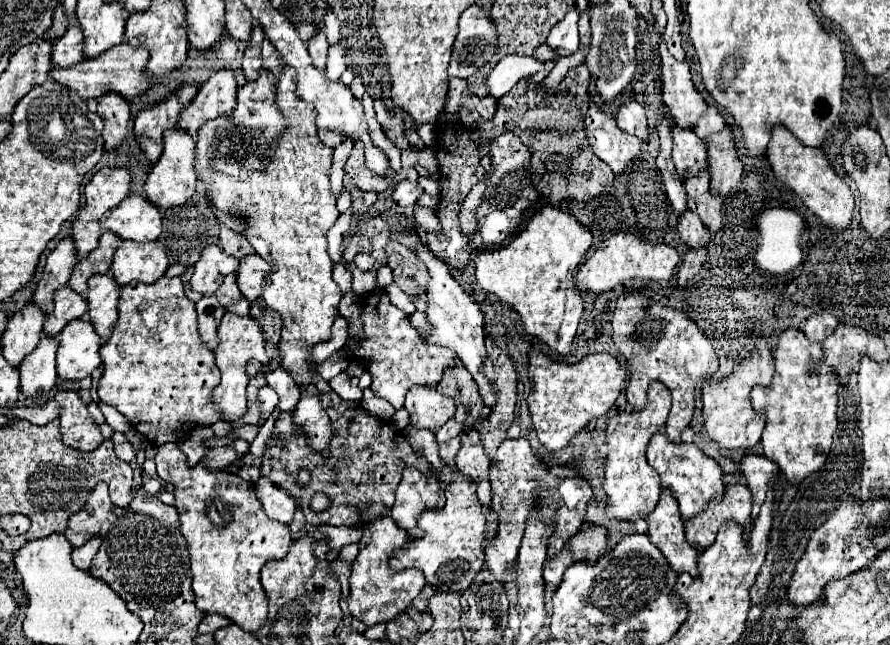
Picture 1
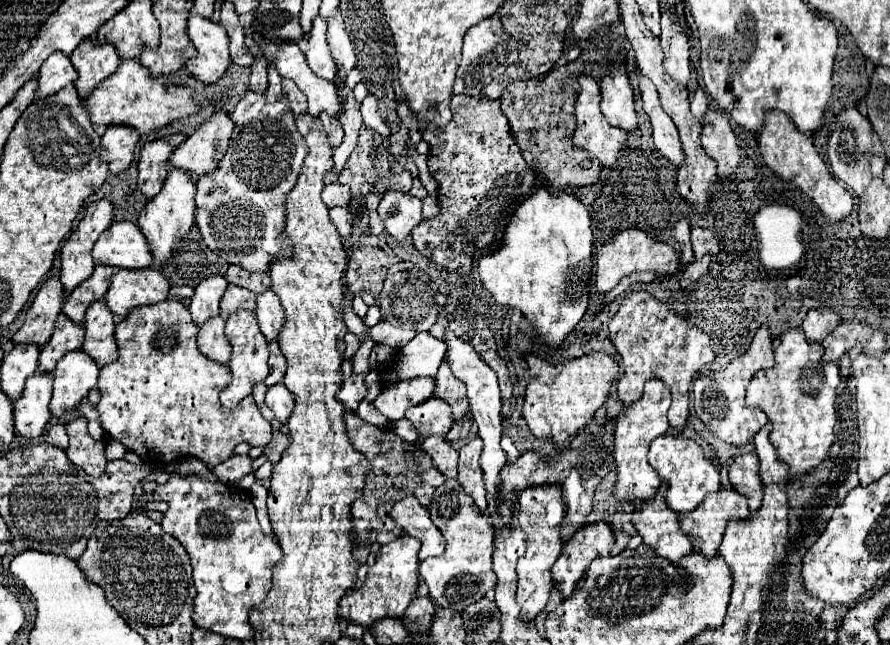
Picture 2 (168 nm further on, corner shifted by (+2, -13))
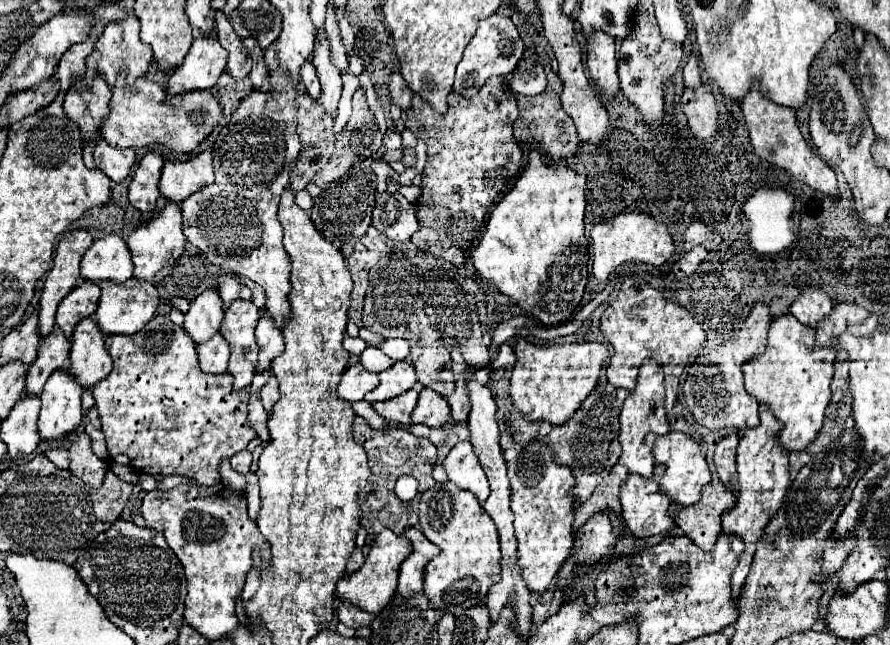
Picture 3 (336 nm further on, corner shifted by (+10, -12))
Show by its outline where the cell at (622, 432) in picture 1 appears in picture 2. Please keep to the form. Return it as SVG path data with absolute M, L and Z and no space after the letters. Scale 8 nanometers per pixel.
M649 379L645 383L643 397L621 409L617 427L615 427L615 451L613 451L613 459L617 463L617 475L619 475L615 497L627 499L627 501L651 499L657 487L661 485L657 471L647 461L647 451L649 451L651 441L659 435L665 435L669 429L669 421L667 421L669 405L671 405L669 387L661 379Z

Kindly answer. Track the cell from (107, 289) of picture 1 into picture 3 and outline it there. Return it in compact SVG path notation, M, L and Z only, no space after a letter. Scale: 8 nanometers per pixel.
M93 316L83 318L75 326L69 358L69 372L79 378L77 382L83 388L93 388L95 382L103 380L111 372L113 362L105 348L105 334L99 334L99 326L95 326Z

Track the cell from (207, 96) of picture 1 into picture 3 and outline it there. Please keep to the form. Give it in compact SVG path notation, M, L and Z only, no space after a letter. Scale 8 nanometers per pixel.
M203 150L191 160L167 160L163 166L159 190L165 198L181 202L187 194L201 190L215 180L211 150Z

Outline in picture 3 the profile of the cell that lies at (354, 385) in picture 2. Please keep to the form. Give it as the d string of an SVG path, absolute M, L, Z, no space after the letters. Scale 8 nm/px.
M353 364L341 374L341 382L337 386L337 396L347 402L363 400L363 396L369 390L373 390L377 386L377 382L379 382L377 374L371 374L365 368L361 370L361 366Z

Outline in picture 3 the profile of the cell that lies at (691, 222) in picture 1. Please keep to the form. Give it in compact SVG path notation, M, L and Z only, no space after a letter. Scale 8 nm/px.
M693 222L685 230L685 250L691 250L693 246L703 246L707 250L719 248L719 238L715 238L715 232L709 230L703 222Z

